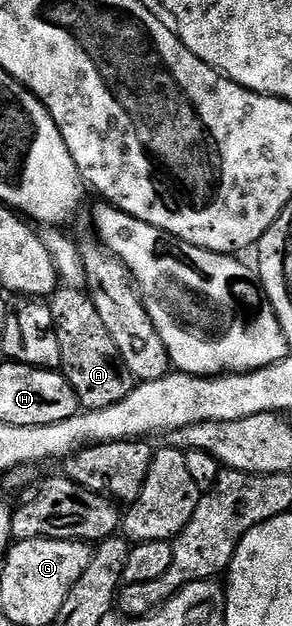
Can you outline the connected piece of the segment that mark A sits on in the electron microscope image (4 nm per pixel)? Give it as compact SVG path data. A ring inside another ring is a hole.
M62 285L49 296L48 302L60 341L60 370L72 385L79 404L86 411L99 411L124 401L124 397L134 390L136 380L128 373L128 365L124 365L124 357L120 357L120 349L116 349L112 333L108 333L104 321L100 321L100 313L96 313L96 305L89 294Z

